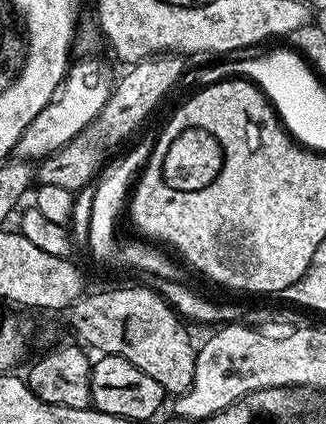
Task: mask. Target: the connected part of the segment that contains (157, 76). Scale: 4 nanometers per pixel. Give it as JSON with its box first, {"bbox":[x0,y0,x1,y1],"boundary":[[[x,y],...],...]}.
{"bbox":[36,53,186,193],"boundary":[[[168,53],[155,59],[141,60],[125,70],[128,72],[113,86],[112,95],[107,99],[99,116],[62,150],[41,160],[36,169],[37,182],[61,186],[73,193],[91,182],[101,168],[100,163],[107,147],[114,147],[128,138],[149,117],[176,81],[178,83],[181,80],[186,69],[184,63],[186,61],[182,55]]]}

